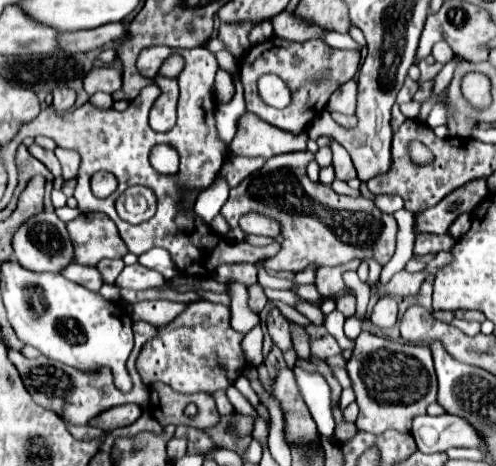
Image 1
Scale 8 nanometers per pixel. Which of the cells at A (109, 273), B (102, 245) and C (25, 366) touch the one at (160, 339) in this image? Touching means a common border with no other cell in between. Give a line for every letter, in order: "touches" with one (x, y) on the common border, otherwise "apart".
A: apart
B: apart
C: touches (137, 357)

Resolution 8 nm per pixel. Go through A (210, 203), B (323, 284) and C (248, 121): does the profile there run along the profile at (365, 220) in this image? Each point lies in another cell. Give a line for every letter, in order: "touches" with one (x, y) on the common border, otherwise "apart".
A: touches (225, 201)
B: touches (340, 264)
C: touches (285, 152)

